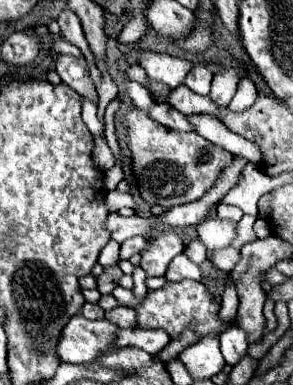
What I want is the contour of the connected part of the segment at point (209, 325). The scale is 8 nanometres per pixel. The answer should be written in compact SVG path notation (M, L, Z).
M179 281L179 283L167 283L165 287L157 291L149 291L147 299L143 305L137 307L137 323L141 329L165 329L171 337L177 337L179 333L185 331L185 327L195 327L197 339L213 333L213 331L223 331L219 317L217 317L219 307L213 303L213 297L209 295L207 287L199 281Z

